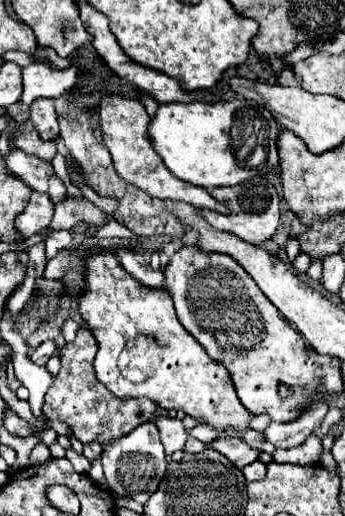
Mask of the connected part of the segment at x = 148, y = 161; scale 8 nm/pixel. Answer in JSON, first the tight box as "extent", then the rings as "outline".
{"extent":[99,96,219,210],"outline":[[[105,96],[99,106],[99,118],[101,118],[101,132],[103,132],[105,146],[109,148],[115,170],[123,180],[135,184],[137,188],[145,190],[149,196],[159,198],[159,200],[171,198],[171,200],[189,202],[197,208],[219,210],[219,202],[205,188],[191,186],[189,182],[175,178],[167,170],[167,166],[163,164],[163,160],[159,158],[159,154],[155,152],[155,148],[151,144],[151,138],[147,134],[151,116],[147,114],[145,106],[139,100],[129,100],[129,98],[121,98],[121,96]]]}

